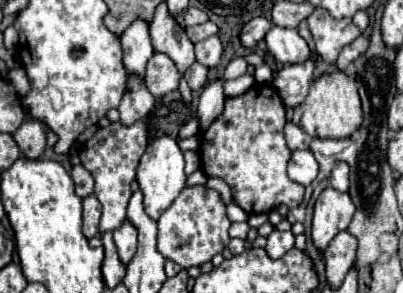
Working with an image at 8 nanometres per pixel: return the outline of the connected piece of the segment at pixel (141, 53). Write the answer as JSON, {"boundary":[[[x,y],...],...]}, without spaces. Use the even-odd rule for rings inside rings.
{"boundary":[[[134,19],[132,25],[120,35],[120,41],[122,41],[122,49],[124,49],[126,71],[144,77],[146,63],[154,53],[148,23],[144,19]]]}

